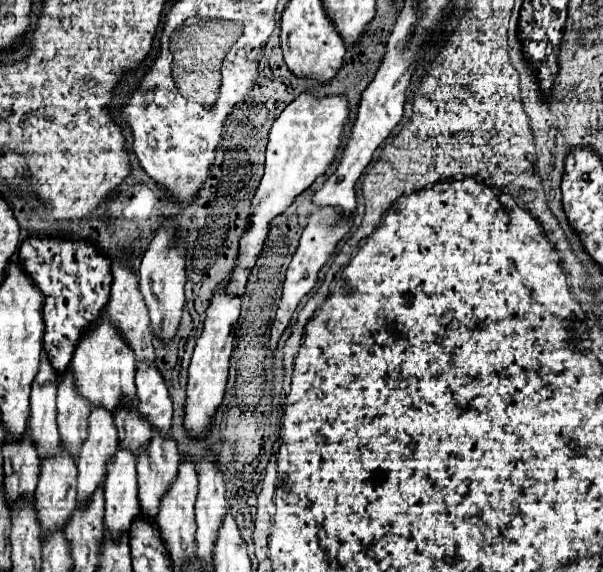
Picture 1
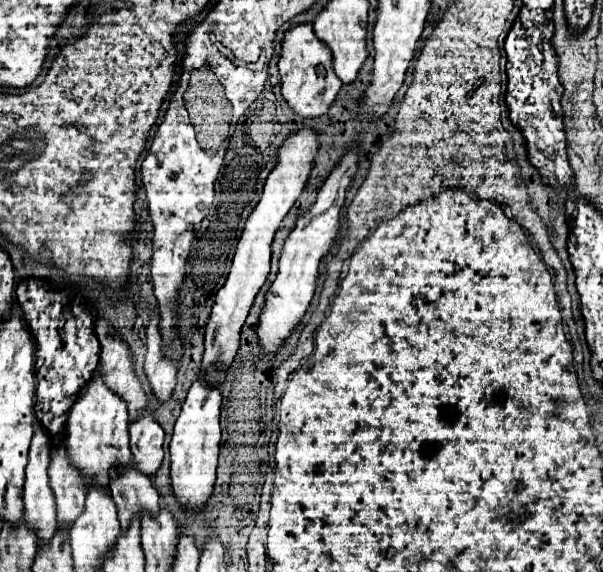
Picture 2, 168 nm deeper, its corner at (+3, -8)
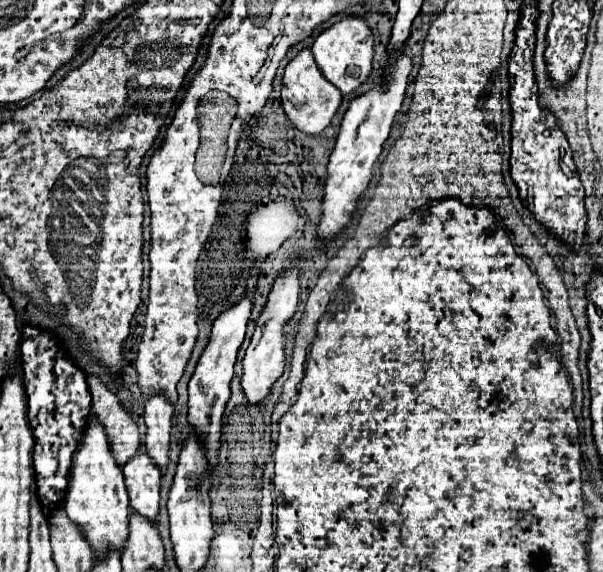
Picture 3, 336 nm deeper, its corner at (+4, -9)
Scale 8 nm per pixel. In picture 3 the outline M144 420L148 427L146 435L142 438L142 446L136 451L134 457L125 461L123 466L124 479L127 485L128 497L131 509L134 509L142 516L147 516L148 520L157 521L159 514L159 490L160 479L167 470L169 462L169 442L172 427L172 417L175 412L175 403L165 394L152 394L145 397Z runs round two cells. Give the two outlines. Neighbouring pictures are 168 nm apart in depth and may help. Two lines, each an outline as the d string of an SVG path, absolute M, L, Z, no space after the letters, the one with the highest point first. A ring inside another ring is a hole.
M160 393L145 397L145 401L143 417L148 429L142 438L142 446L160 468L161 474L165 474L175 403Z
M141 446L134 457L125 461L123 474L131 509L142 516L147 516L148 520L157 521L160 479L163 474L145 447Z

